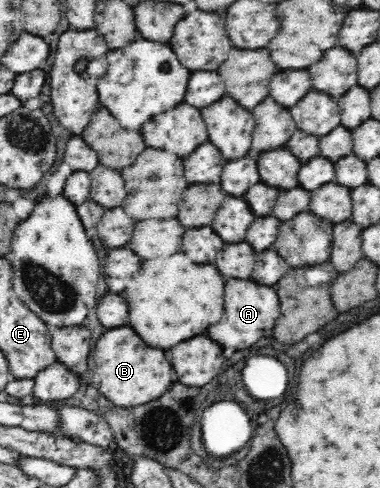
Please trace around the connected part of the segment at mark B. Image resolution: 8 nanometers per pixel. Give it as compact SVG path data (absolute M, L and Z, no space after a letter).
M118 327L106 331L96 341L92 357L96 363L92 385L118 407L130 408L144 405L150 402L150 399L160 397L172 383L170 377L172 367L170 363L164 363L166 353L162 349L148 347L130 327Z

